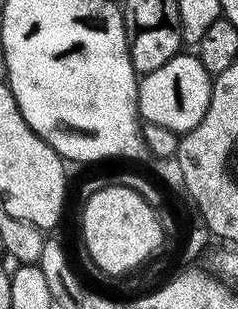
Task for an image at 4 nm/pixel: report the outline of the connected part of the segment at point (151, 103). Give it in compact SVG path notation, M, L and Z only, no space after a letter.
M180 53L175 55L161 69L153 69L153 73L139 79L139 114L143 123L161 125L176 133L192 131L205 117L205 109L209 109L212 76L207 74L205 65L201 65L198 54Z

